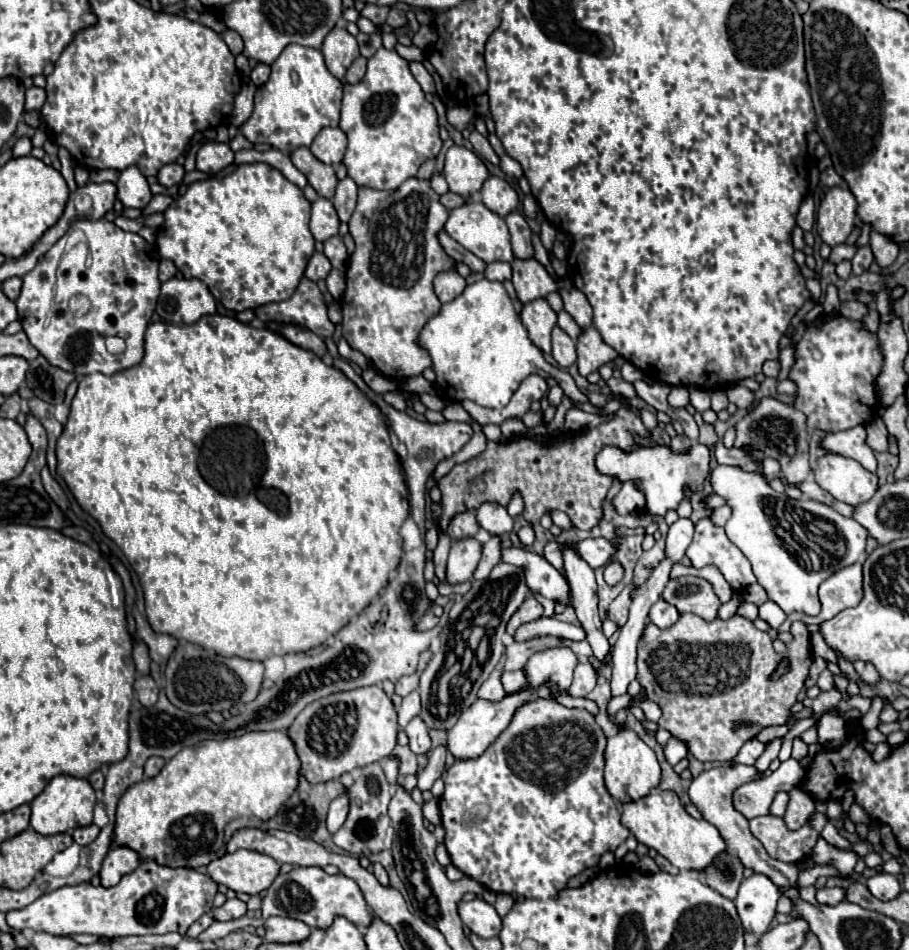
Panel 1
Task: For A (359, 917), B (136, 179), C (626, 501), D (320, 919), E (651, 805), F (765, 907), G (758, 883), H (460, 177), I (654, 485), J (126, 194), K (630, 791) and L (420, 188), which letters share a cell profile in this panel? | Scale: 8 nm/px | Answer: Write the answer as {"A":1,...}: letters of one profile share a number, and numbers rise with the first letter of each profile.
{"A":1,"B":2,"C":3,"D":1,"E":4,"F":5,"G":5,"H":6,"I":7,"J":2,"K":8,"L":9}

